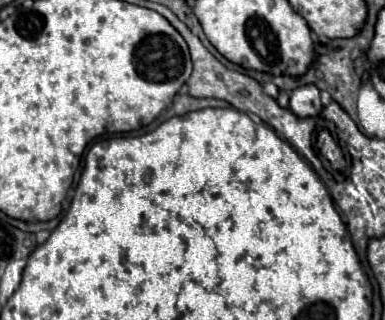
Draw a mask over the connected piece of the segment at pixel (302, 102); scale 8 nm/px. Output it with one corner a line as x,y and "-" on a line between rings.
303,86
303,88
293,90
289,110
297,118
319,116
323,112
323,104
321,104
321,98
319,98
319,88
317,86

